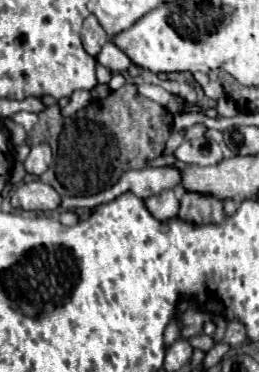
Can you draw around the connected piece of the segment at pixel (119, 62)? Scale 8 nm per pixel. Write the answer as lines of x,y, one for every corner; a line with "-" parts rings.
106,43
102,47
102,51
96,55
96,61
106,69
110,69
112,73
124,73
130,67
130,59
126,57
126,53
112,43

